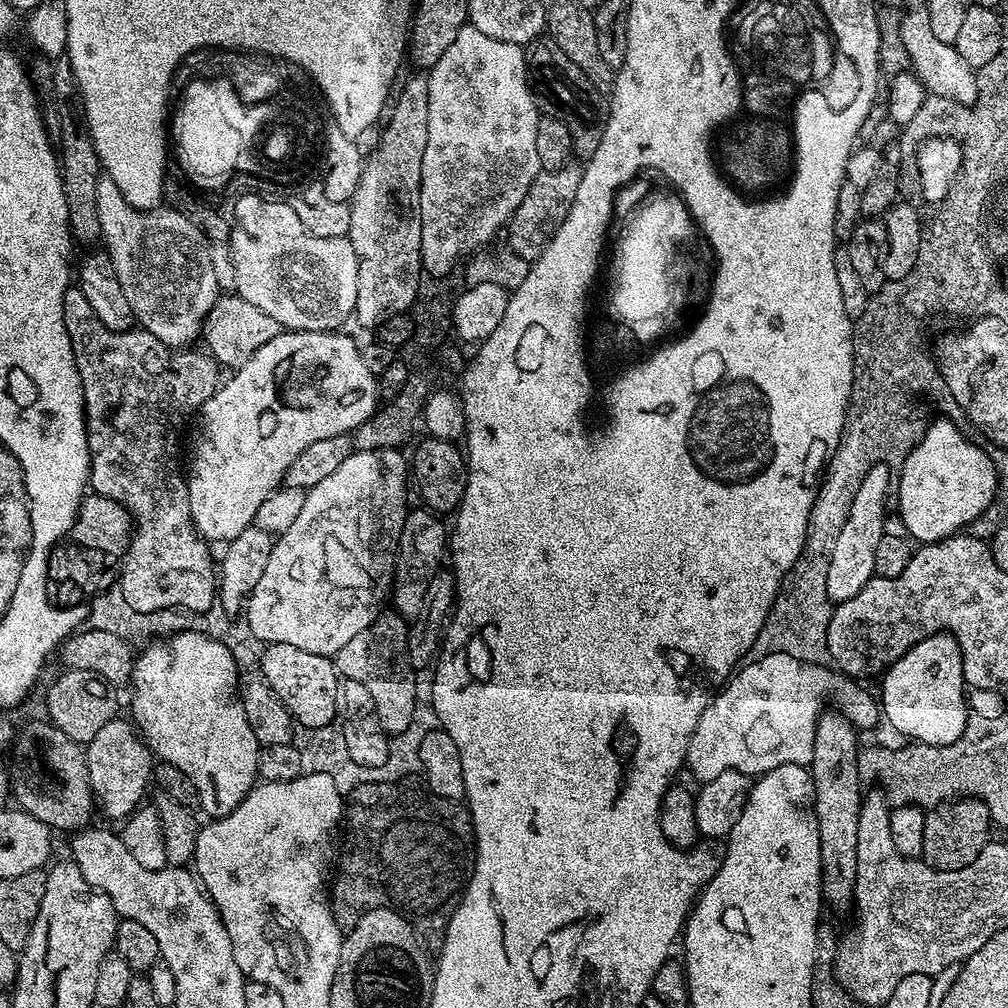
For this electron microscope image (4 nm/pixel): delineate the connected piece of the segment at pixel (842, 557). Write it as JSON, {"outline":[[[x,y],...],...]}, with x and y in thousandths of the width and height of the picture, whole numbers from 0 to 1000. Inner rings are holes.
{"outline":[[[869,460],[847,490],[839,522],[835,522],[835,530],[831,530],[831,539],[827,541],[827,554],[823,554],[823,569],[819,569],[819,589],[829,599],[847,593],[847,589],[851,589],[851,585],[855,585],[867,570],[867,549],[871,538],[879,531],[877,495],[881,492],[881,471],[883,465],[880,460]]]}

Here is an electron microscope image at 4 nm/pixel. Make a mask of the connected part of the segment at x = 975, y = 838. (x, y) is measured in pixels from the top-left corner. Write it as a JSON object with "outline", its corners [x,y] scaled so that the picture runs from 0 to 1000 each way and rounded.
{"outline":[[[953,790],[946,794],[938,794],[930,802],[922,802],[919,812],[919,831],[917,832],[917,856],[931,865],[954,863],[974,847],[982,835],[980,824],[986,820],[982,804],[967,790]]]}

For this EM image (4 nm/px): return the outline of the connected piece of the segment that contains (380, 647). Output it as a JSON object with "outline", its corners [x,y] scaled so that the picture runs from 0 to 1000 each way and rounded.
{"outline":[[[392,605],[378,606],[368,619],[362,619],[361,624],[351,629],[343,637],[343,641],[332,644],[331,658],[333,666],[341,675],[350,675],[367,688],[371,708],[377,713],[382,726],[392,728],[401,726],[409,718],[409,709],[413,706],[413,675],[409,672],[410,660],[407,658],[407,619]]]}

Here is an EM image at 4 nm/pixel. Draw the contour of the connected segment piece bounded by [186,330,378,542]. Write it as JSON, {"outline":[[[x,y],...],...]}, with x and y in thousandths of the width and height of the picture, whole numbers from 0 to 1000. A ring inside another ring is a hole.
{"outline":[[[279,327],[275,333],[268,335],[268,339],[264,339],[264,343],[256,346],[239,365],[233,366],[227,372],[230,374],[223,381],[221,378],[215,384],[214,390],[203,401],[199,402],[196,408],[196,413],[199,414],[198,430],[195,431],[194,438],[190,440],[190,453],[187,456],[187,466],[185,462],[185,477],[188,484],[190,522],[194,524],[203,537],[219,536],[219,538],[225,538],[236,534],[236,530],[240,530],[240,526],[251,523],[256,502],[260,502],[260,498],[264,498],[266,491],[282,480],[282,471],[288,462],[288,458],[292,458],[292,454],[296,454],[296,450],[300,450],[300,446],[304,446],[304,442],[310,441],[319,435],[331,435],[332,433],[352,430],[351,427],[356,421],[361,421],[368,413],[370,416],[374,412],[375,375],[371,370],[363,367],[363,362],[357,354],[358,342],[349,338],[347,334],[340,333],[341,331],[337,327],[331,329]]]}

